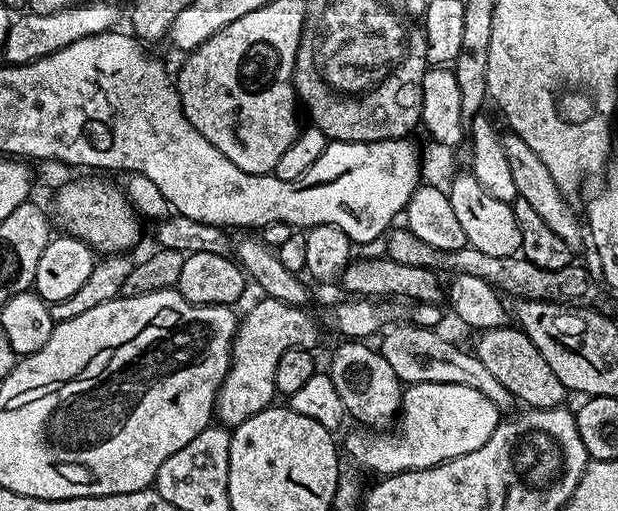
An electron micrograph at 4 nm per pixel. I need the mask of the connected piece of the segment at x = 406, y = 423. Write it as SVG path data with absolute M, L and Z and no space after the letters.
M414 383L406 386L401 396L397 432L357 429L361 431L351 432L345 443L343 439L343 451L363 470L374 471L377 477L398 475L401 471L418 471L475 453L479 445L487 445L487 437L495 433L502 418L502 412L491 405L479 389L450 383Z

